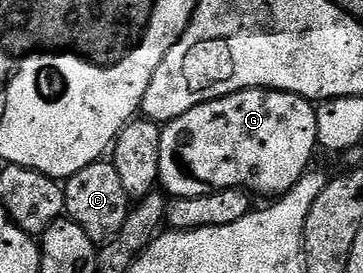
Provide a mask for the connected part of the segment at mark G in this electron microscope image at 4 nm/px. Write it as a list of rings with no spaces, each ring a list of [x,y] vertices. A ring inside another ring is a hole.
[[[245,89],[215,101],[205,101],[169,122],[160,139],[161,188],[170,197],[208,195],[221,189],[245,189],[277,199],[286,193],[311,168],[314,149],[319,148],[316,135],[317,108],[305,97],[279,89]]]

